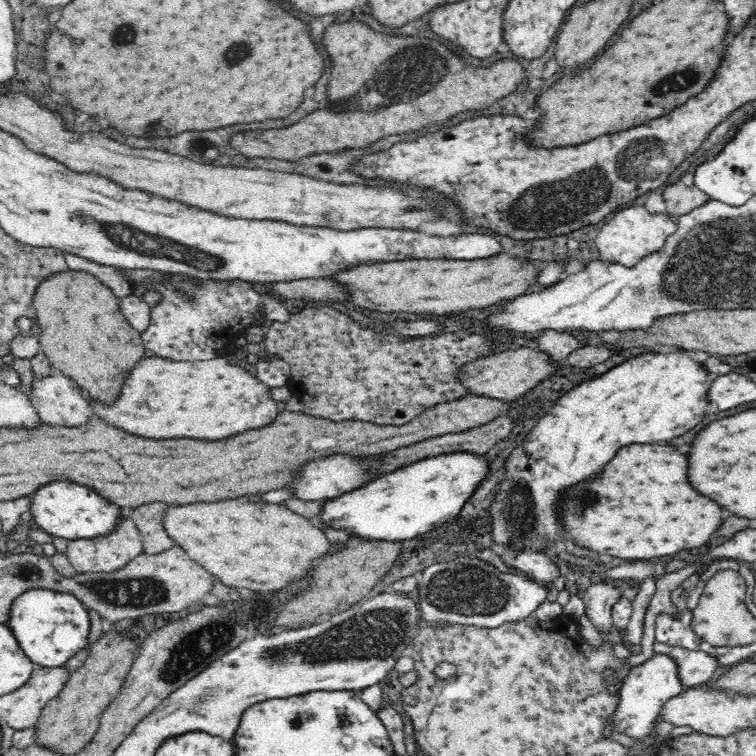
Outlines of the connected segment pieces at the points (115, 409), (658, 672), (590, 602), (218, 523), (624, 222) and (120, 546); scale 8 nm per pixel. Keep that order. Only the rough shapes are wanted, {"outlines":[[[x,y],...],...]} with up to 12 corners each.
{"outlines":[[[140,358],[104,422],[154,440],[224,440],[280,412],[224,358]],[[664,654],[635,666],[604,718],[632,738],[652,734],[686,689]],[[604,579],[584,592],[595,628],[611,628],[611,612],[628,580]],[[260,496],[168,506],[162,528],[226,586],[278,590],[328,550]],[[623,206],[595,241],[604,263],[632,268],[676,231],[670,214]],[[130,512],[110,532],[66,539],[78,572],[110,572],[143,552]]]}

